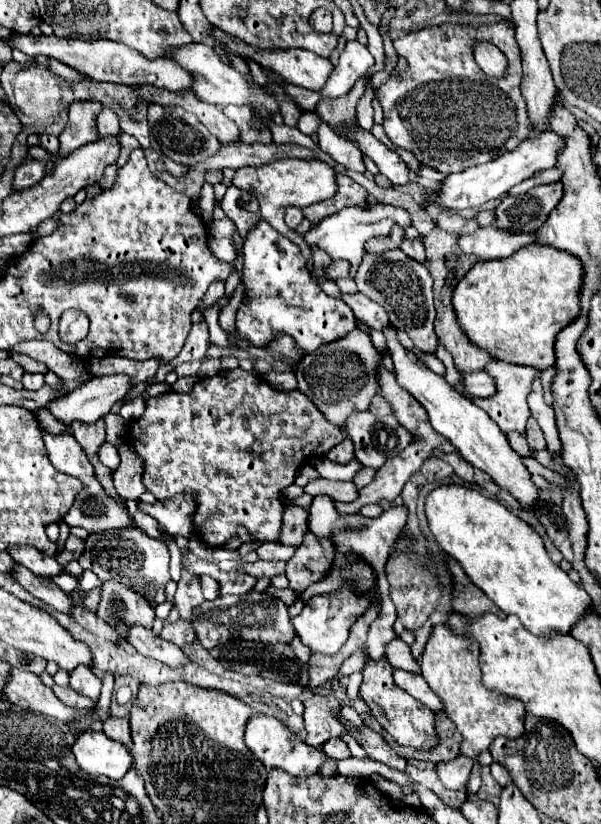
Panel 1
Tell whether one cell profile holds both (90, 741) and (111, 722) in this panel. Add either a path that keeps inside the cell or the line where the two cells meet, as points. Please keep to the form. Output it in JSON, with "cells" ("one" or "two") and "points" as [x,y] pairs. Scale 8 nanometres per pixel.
{"cells":"two","points":[[103,731],[104,735],[107,735],[109,738],[111,738],[111,740],[118,740],[120,743],[125,744],[127,748],[131,749]]}

